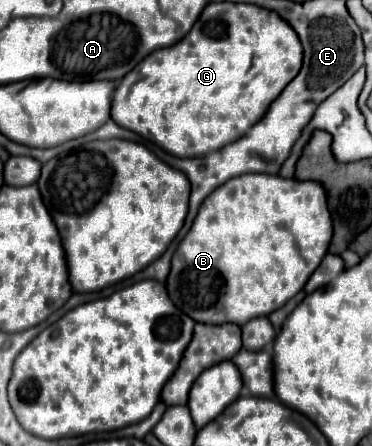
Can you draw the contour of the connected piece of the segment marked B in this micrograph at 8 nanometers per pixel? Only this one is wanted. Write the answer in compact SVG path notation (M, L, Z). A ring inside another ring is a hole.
M242 174L242 176L230 178L222 186L218 186L202 202L190 232L186 234L186 238L180 242L178 250L172 256L172 268L170 268L170 274L166 278L166 290L168 290L168 296L172 300L172 304L176 304L178 310L186 312L186 316L190 316L194 322L202 322L202 324L226 324L226 322L232 322L232 324L242 326L252 318L272 314L274 310L282 308L292 296L296 296L304 288L304 284L308 282L310 274L318 268L318 264L326 256L330 240L332 240L332 218L330 218L330 212L328 212L328 206L326 206L326 190L320 184L316 184L316 182L300 182L300 180L294 180L294 178L268 176L268 174Z

